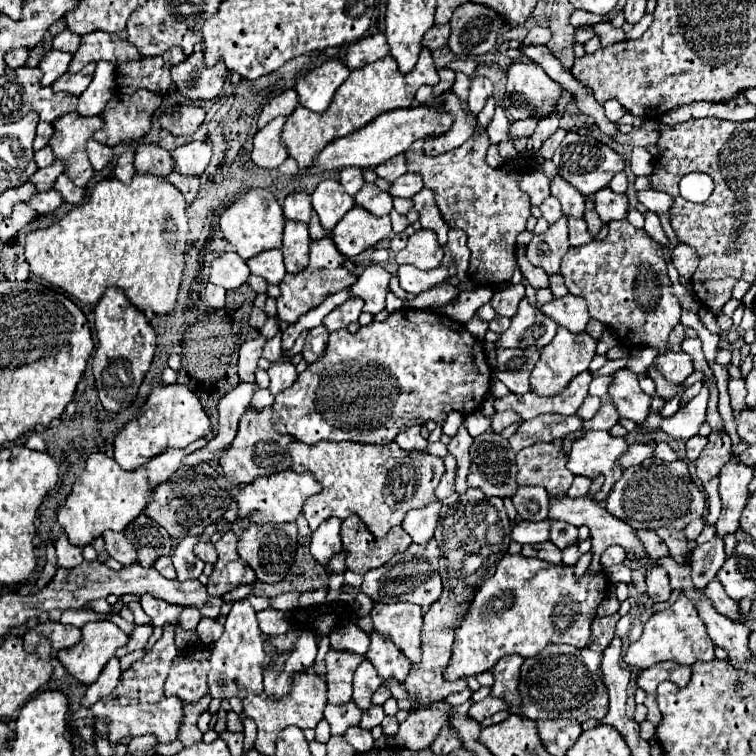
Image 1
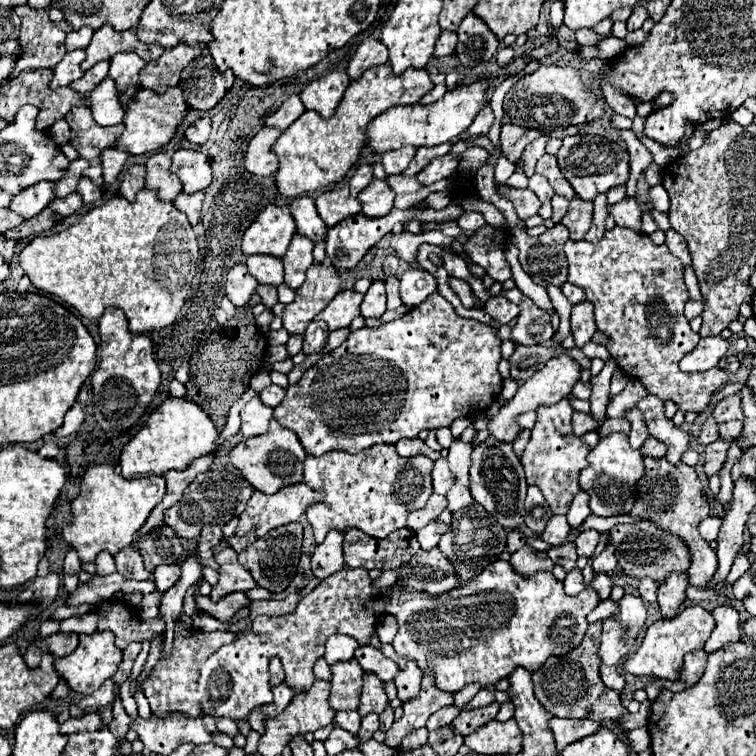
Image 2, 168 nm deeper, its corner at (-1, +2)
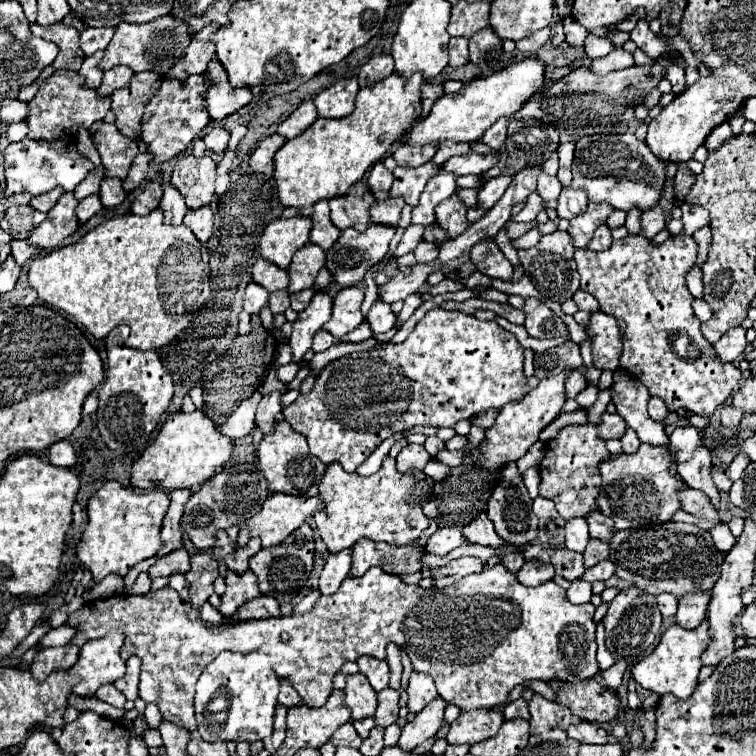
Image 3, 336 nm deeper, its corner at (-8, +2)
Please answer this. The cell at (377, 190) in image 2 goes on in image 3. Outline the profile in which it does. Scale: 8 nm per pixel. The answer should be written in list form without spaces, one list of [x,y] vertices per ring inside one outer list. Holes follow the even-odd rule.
[[[388,196],[384,200],[374,200],[370,208],[370,218],[374,224],[396,226],[400,220],[400,210],[404,206],[402,196]]]

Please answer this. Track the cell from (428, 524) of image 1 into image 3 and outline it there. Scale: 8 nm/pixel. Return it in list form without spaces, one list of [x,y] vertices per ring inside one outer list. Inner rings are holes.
[[[450,526],[450,528],[440,528],[438,532],[434,532],[428,542],[426,542],[426,552],[436,554],[436,556],[446,556],[448,552],[452,552],[454,548],[462,546],[466,542],[466,538],[462,536],[458,526]]]

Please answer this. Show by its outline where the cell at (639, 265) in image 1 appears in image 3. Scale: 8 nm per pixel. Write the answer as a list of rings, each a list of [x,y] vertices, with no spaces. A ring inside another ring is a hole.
[[[628,234],[622,240],[612,240],[604,252],[576,248],[574,260],[578,264],[580,288],[600,302],[602,312],[626,324],[620,358],[622,368],[638,378],[650,396],[662,398],[672,412],[686,408],[700,416],[712,416],[738,384],[740,370],[734,364],[718,362],[692,310],[694,296],[686,286],[686,274],[696,262],[696,242],[692,236],[670,236],[658,246],[644,236]],[[638,346],[644,348],[638,350]],[[690,348],[694,352],[698,350],[696,358],[678,354],[678,350]]]

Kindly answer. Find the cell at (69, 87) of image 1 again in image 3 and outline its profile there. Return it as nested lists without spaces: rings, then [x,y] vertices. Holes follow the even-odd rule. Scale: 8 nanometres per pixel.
[[[126,66],[110,68],[110,70],[104,72],[104,76],[102,76],[102,84],[100,84],[100,88],[98,88],[96,92],[98,92],[100,96],[110,96],[116,88],[128,86],[130,76],[132,76],[132,70],[126,68]]]

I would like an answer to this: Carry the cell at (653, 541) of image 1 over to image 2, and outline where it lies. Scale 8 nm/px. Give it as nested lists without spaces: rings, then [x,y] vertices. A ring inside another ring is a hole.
[[[637,522],[637,524],[617,524],[609,530],[607,546],[615,548],[615,558],[625,576],[631,578],[651,578],[657,584],[665,582],[671,572],[685,574],[691,564],[691,552],[687,544],[671,532],[657,528],[653,522]]]

